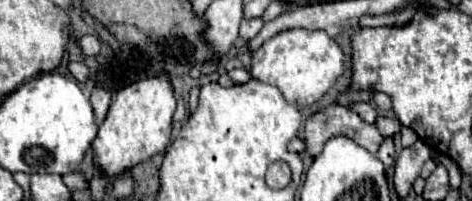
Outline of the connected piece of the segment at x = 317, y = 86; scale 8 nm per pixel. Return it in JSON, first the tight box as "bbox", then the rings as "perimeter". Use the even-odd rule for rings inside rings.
{"bbox":[251,31,343,107],"perimeter":[[[283,31],[265,41],[251,57],[251,77],[275,85],[283,93],[287,103],[301,107],[319,101],[341,73],[343,53],[337,43],[323,31]]]}

